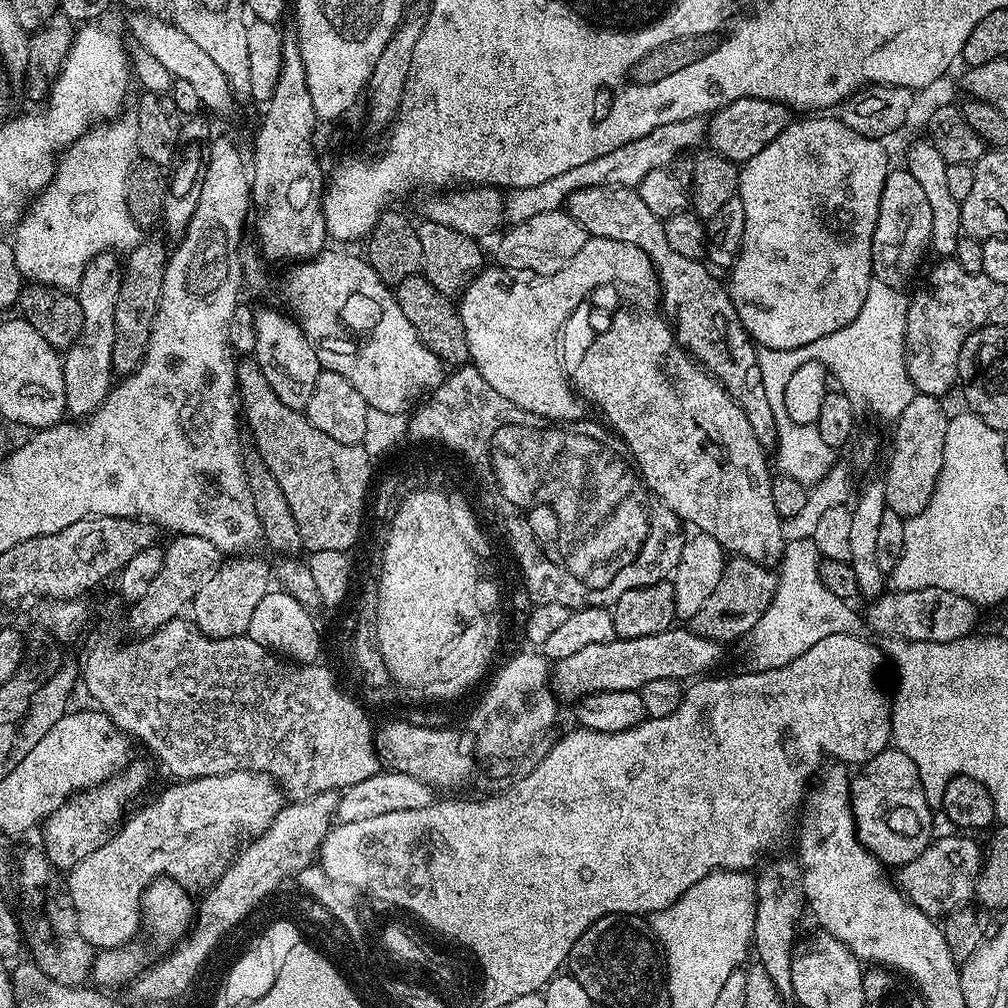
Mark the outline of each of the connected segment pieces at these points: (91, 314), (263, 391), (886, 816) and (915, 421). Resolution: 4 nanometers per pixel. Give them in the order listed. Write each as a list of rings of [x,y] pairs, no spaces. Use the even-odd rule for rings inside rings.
[[[109,250],[95,256],[82,274],[80,287],[74,295],[82,306],[82,334],[66,349],[62,356],[67,415],[87,418],[100,407],[114,387],[112,355],[114,354],[114,306],[118,306],[118,290],[122,275],[117,253]],[[80,416],[80,417],[76,417]]]
[[[244,358],[237,363],[236,391],[247,435],[248,432],[252,435],[251,447],[260,451],[278,486],[282,486],[282,494],[286,494],[286,502],[290,502],[290,510],[294,510],[294,522],[298,522],[301,545],[308,552],[338,550],[351,553],[364,524],[364,503],[372,484],[373,457],[369,456],[363,444],[343,444],[330,438],[330,434],[322,434],[322,430],[308,421],[299,407],[282,402],[282,398],[270,390],[270,382],[266,382],[266,374],[262,374],[254,358]]]
[[[894,746],[880,751],[874,758],[867,760],[859,767],[859,772],[851,779],[852,816],[855,818],[856,836],[864,848],[874,853],[876,858],[886,866],[899,868],[914,858],[931,843],[932,805],[922,789],[922,780],[918,777],[918,768],[906,754]]]
[[[917,394],[894,422],[896,433],[892,436],[892,453],[888,456],[888,473],[883,473],[882,479],[888,511],[899,516],[922,514],[942,474],[942,450],[946,450],[946,426],[950,416],[940,404],[943,403],[935,396]]]

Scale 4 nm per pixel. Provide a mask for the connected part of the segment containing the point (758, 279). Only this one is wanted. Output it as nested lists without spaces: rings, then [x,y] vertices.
[[[812,114],[807,118],[793,119],[791,124],[766,146],[766,150],[758,150],[754,158],[745,160],[740,168],[740,186],[738,194],[746,206],[746,234],[742,234],[742,246],[736,260],[727,273],[726,287],[728,297],[734,302],[734,310],[742,322],[748,335],[760,348],[774,350],[794,350],[814,342],[818,338],[826,338],[826,334],[834,334],[834,330],[842,330],[854,318],[858,318],[858,310],[862,310],[862,302],[866,302],[868,288],[874,279],[871,266],[871,243],[874,240],[875,224],[878,222],[879,199],[882,198],[883,183],[890,171],[888,152],[879,140],[858,134],[858,130],[850,130],[843,120],[832,114]]]

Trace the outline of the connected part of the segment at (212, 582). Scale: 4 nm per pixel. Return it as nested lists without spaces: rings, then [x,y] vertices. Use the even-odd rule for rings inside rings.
[[[240,554],[235,558],[228,558],[221,563],[220,568],[198,590],[190,605],[190,619],[192,623],[215,640],[243,636],[250,626],[250,618],[262,598],[270,590],[268,584],[268,568],[260,560],[255,560],[252,554]]]

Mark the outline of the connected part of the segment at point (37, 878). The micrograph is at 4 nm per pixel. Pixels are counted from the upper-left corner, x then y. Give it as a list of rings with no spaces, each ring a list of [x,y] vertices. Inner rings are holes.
[[[39,847],[28,848],[21,856],[19,853],[14,872],[15,868],[16,880],[21,884],[20,896],[32,915],[19,917],[27,951],[28,948],[32,951],[30,960],[56,983],[65,984],[69,988],[87,985],[92,974],[94,949],[90,942],[86,942],[86,938],[82,938],[82,930],[78,930],[78,920],[67,891],[60,889],[59,892],[52,885],[52,863]]]

